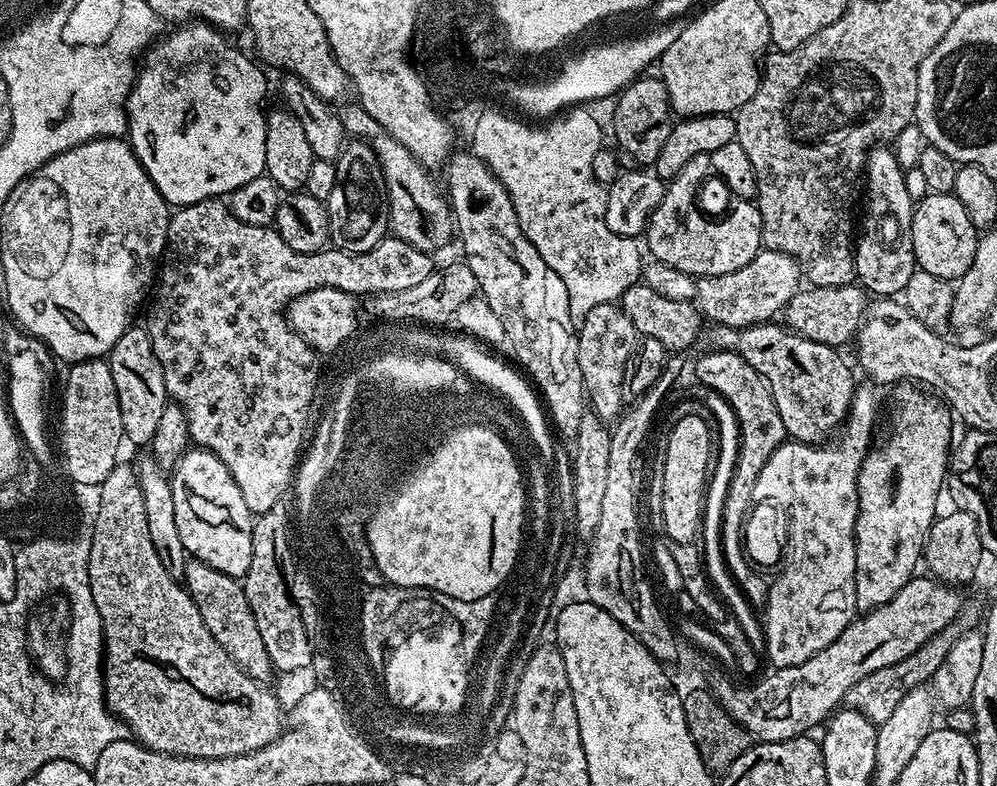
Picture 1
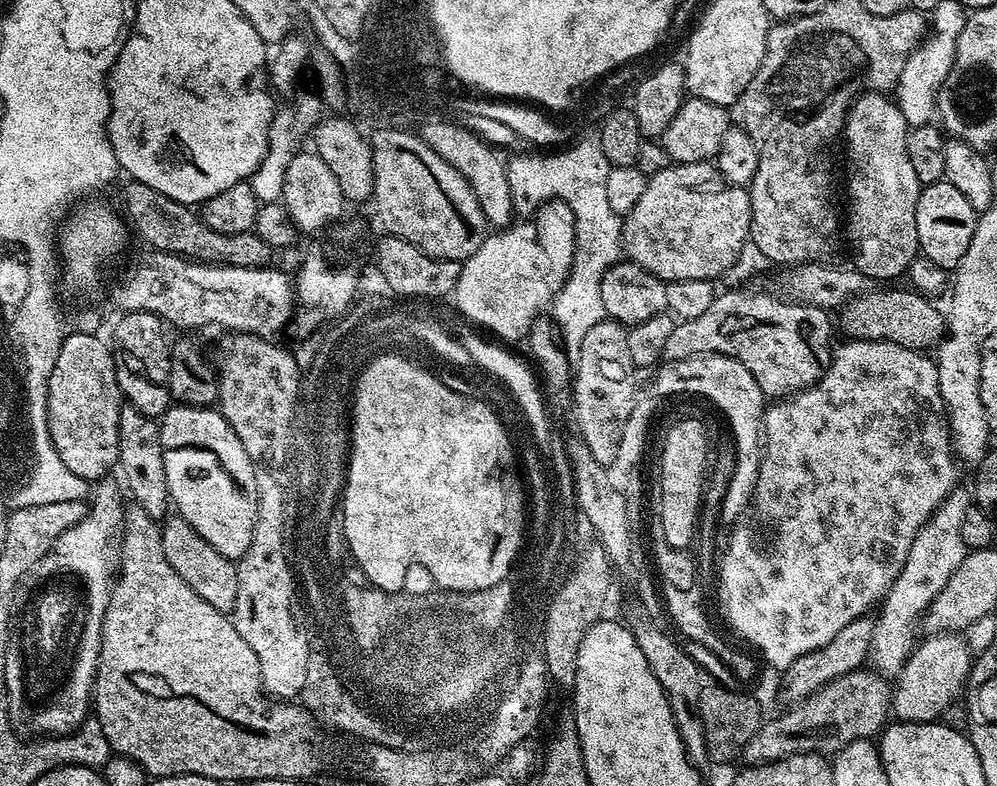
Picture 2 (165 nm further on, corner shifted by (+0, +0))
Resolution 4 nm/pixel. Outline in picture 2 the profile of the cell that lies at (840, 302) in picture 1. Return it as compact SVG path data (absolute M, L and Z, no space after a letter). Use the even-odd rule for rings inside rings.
M880 286L875 292L862 292L852 297L847 304L839 309L840 324L844 327L844 336L853 340L889 340L898 346L915 348L917 350L932 350L943 340L946 329L946 316L935 308L933 301L927 296L921 296L915 290L892 288L896 286Z

